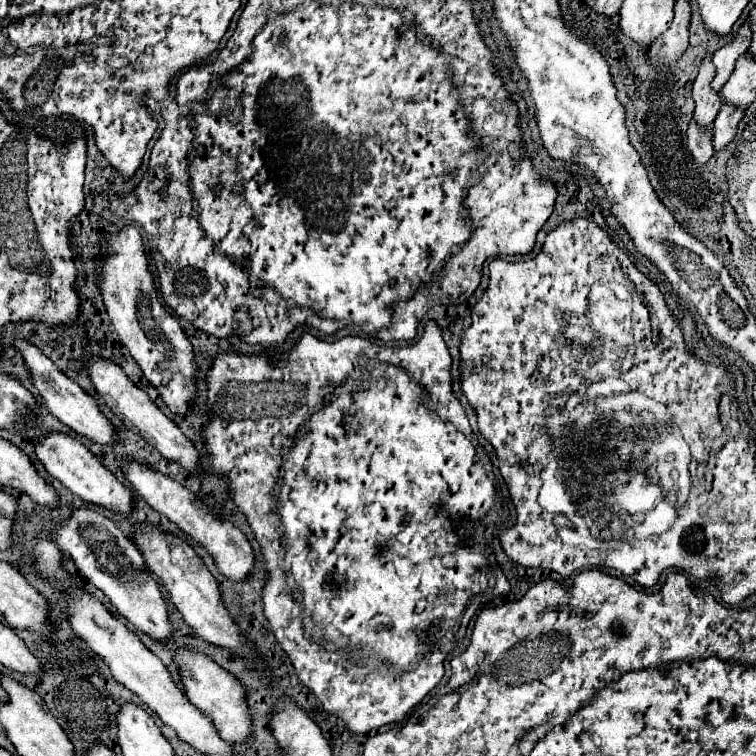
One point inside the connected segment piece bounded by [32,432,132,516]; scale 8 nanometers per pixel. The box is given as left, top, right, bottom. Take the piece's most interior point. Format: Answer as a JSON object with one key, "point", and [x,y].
{"point":[65,458]}

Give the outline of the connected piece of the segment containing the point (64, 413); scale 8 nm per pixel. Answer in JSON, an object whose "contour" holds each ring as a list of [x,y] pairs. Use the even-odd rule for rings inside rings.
{"contour":[[[20,338],[14,340],[14,348],[22,354],[24,364],[26,364],[28,372],[30,372],[32,384],[38,390],[44,406],[48,408],[48,412],[54,418],[58,418],[62,424],[72,428],[76,434],[82,434],[82,436],[86,436],[86,438],[90,438],[90,440],[94,440],[98,444],[112,444],[114,442],[114,426],[112,426],[110,420],[106,420],[102,416],[102,412],[98,410],[98,404],[94,402],[94,398],[90,398],[76,382],[72,382],[68,376],[64,376],[56,368],[56,364],[48,356],[44,356],[44,352],[40,348],[36,348],[30,342],[20,340]]]}

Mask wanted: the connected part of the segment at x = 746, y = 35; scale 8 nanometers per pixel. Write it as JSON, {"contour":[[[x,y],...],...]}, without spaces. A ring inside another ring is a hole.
{"contour":[[[744,22],[744,24],[740,26],[736,38],[734,38],[730,44],[726,44],[726,46],[722,46],[720,50],[714,52],[714,56],[712,56],[712,62],[714,62],[714,66],[716,66],[716,76],[714,76],[714,80],[712,80],[712,90],[714,90],[714,92],[718,92],[718,90],[724,86],[724,82],[730,78],[736,60],[748,50],[750,38],[752,38],[752,32],[750,32],[750,28],[748,28],[748,22]]]}

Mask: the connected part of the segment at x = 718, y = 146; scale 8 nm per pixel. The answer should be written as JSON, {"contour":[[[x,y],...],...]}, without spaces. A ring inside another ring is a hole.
{"contour":[[[722,106],[720,114],[714,120],[714,150],[722,150],[726,148],[726,144],[730,144],[736,136],[736,126],[742,120],[744,110],[736,110],[734,106]]]}

